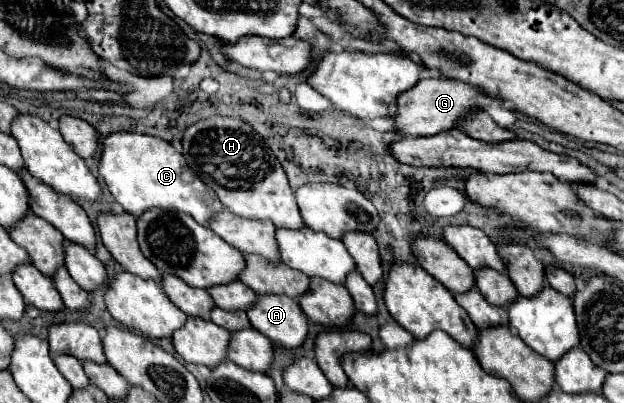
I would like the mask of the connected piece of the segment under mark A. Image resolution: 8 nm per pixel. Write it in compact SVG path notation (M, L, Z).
M258 295L246 315L256 331L284 347L298 347L308 335L306 317L288 295Z

